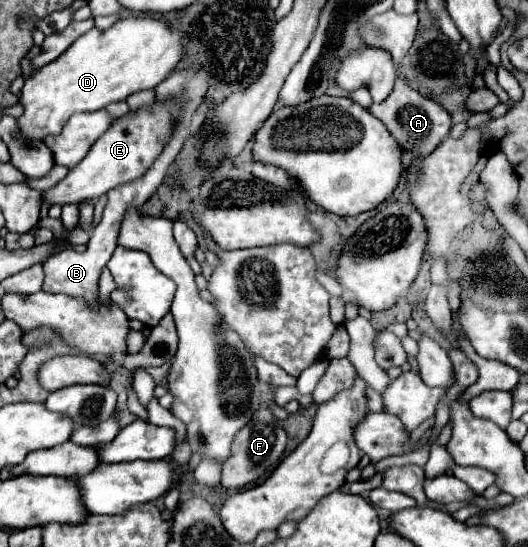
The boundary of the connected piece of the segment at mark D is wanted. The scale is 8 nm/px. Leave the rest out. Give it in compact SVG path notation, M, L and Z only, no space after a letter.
M126 17L116 21L106 31L94 27L86 35L78 37L58 59L36 69L34 75L26 77L26 83L20 91L20 103L24 107L24 113L16 119L16 133L28 141L44 141L48 135L58 135L74 113L98 111L110 103L126 101L126 97L136 91L154 89L172 73L182 55L182 33L158 19Z

